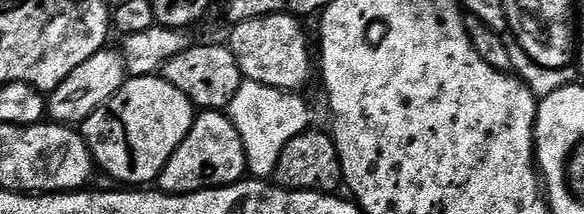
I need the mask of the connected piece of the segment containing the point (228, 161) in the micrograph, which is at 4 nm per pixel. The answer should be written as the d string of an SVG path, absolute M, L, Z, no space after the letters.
M203 111L196 114L195 124L189 129L185 141L169 157L165 169L157 180L158 190L169 195L191 195L194 191L209 191L212 187L231 187L240 182L248 174L247 154L241 145L241 137L223 111Z

